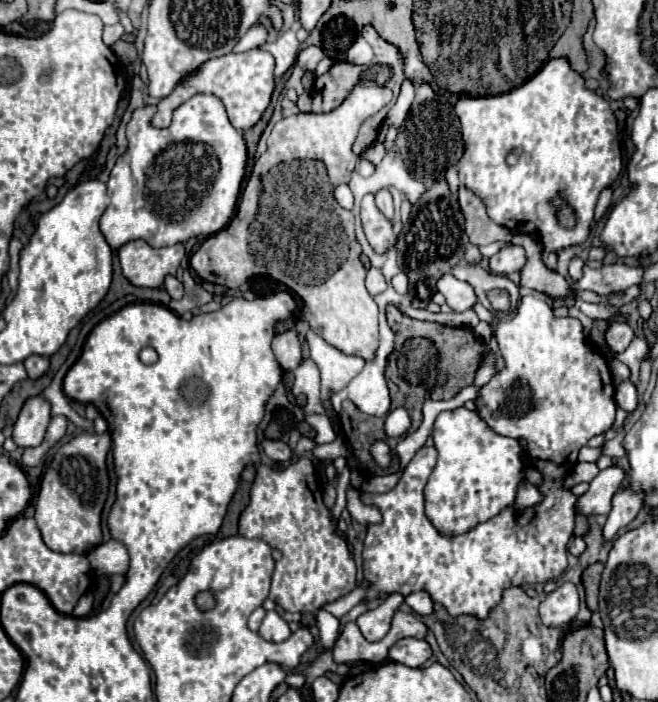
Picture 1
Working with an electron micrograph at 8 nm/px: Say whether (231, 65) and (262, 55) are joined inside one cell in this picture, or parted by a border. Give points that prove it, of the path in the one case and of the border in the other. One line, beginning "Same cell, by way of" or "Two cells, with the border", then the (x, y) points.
Same cell, by way of (246, 56)

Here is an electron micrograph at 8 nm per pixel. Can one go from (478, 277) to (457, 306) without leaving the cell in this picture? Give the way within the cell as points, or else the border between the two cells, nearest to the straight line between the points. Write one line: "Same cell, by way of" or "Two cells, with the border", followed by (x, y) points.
Two cells, with the border (450, 273), (454, 275), (454, 278), (468, 281), (468, 284), (474, 287), (477, 303)

